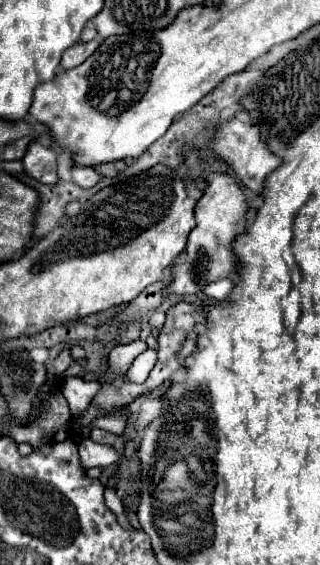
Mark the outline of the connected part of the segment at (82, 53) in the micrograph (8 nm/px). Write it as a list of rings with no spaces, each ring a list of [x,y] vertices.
[[[89,41],[89,43],[77,43],[69,49],[65,49],[65,53],[61,55],[61,63],[59,63],[59,71],[67,71],[67,69],[73,69],[77,65],[81,65],[95,49],[99,47],[97,41]]]

